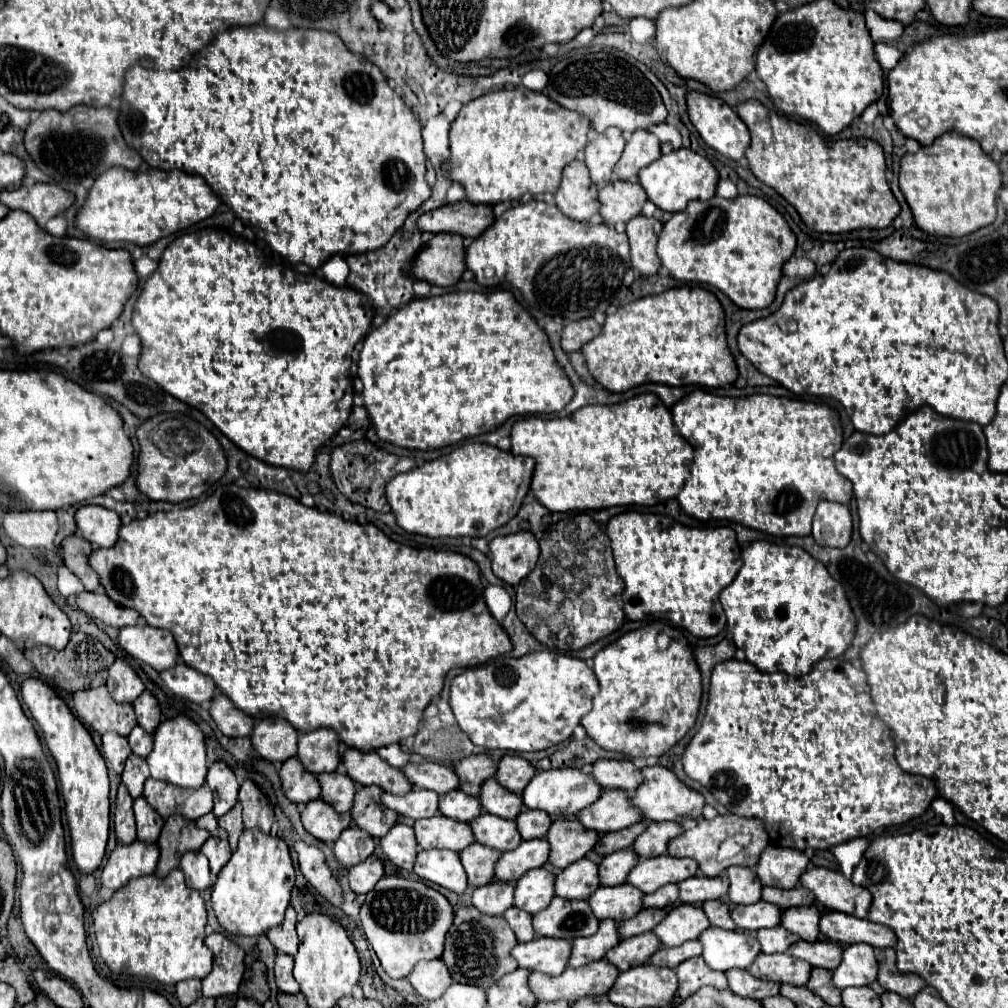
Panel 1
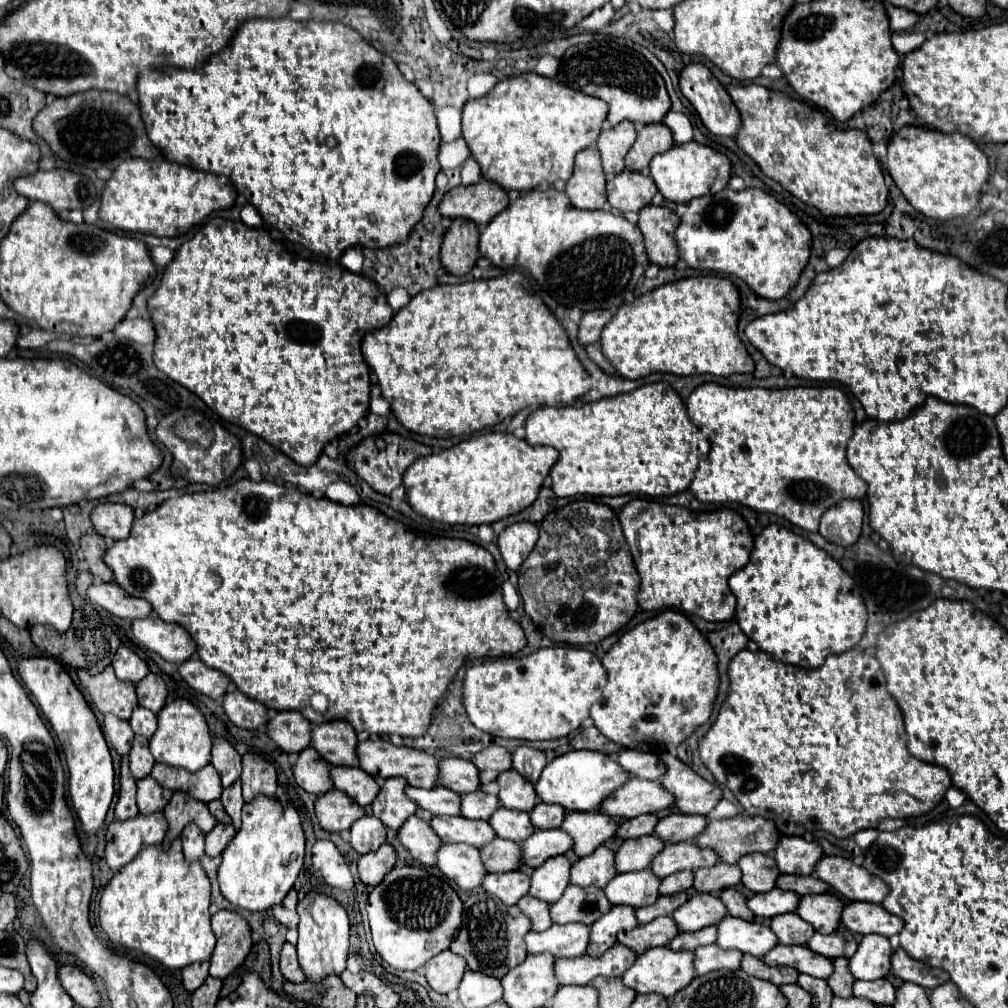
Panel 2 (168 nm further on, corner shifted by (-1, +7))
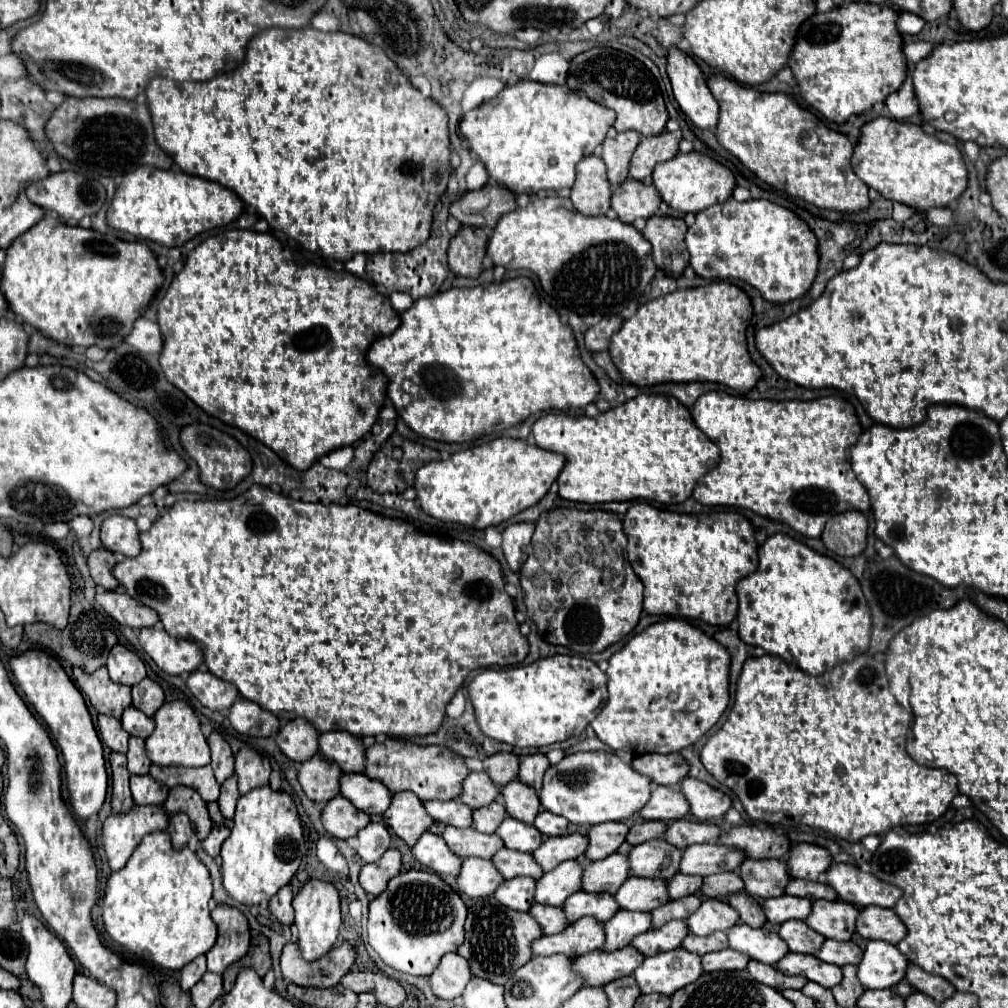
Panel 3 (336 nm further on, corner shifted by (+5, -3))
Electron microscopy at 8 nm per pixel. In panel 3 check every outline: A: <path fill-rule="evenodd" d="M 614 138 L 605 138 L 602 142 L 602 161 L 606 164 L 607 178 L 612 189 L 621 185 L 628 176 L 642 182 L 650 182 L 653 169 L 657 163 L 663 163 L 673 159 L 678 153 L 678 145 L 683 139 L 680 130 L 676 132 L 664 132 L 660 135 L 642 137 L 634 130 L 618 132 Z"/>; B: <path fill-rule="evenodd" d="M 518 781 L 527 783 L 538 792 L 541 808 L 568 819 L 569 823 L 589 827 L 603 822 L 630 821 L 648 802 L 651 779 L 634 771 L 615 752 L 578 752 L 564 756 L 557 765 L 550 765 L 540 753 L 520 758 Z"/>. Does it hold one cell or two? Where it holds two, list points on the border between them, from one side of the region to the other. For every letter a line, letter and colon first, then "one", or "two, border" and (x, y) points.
A: two, border (642, 137), (629, 158), (629, 175)
B: two, border (551, 766), (543, 774), (538, 793)

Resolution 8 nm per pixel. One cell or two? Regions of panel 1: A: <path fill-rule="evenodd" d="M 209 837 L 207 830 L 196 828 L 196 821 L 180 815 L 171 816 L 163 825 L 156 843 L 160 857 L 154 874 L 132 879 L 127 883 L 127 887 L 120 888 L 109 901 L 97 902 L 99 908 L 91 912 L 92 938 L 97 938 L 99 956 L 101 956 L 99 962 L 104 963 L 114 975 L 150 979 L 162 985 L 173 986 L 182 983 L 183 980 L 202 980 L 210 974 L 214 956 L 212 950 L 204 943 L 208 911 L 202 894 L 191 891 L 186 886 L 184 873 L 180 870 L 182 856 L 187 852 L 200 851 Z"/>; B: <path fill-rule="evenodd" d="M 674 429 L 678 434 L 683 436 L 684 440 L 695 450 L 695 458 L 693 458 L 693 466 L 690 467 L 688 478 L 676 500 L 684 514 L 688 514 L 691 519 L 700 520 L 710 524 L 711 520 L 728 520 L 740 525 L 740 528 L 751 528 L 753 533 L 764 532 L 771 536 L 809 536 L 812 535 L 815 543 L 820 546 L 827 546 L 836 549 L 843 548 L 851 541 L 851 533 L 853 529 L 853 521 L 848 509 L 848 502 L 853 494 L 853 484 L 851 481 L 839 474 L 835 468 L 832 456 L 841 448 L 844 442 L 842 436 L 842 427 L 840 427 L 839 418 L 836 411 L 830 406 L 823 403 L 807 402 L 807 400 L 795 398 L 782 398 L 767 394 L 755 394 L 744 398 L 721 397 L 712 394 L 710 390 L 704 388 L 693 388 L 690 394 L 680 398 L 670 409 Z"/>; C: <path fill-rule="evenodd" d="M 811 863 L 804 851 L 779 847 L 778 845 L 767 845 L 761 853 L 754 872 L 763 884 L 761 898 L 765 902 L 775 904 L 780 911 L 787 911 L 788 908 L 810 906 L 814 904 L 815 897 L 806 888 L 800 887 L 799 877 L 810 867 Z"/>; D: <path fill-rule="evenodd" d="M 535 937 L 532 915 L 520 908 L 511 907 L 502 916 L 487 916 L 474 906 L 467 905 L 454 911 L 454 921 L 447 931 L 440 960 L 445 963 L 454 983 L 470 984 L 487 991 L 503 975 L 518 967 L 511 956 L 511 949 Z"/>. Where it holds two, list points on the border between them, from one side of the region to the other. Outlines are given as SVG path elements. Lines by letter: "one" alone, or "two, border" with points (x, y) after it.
A: two, border (179, 867), (177, 866), (172, 869), (161, 878), (156, 877), (154, 874)
B: two, border (846, 505), (841, 502), (823, 499), (816, 506), (811, 519), (812, 534)
C: two, border (797, 885), (790, 889), (781, 889), (768, 885), (764, 887)
D: two, border (502, 915), (514, 934), (517, 943)

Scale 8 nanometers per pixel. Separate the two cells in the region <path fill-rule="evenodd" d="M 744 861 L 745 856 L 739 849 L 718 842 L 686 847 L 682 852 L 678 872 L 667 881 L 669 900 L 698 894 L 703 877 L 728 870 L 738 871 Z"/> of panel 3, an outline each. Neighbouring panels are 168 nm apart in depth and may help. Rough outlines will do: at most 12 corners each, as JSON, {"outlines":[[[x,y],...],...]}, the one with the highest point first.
{"outlines":[[[718,842],[690,845],[678,872],[703,878],[738,871],[743,852]],[[676,872],[667,881],[669,900],[698,894],[703,878]]]}

